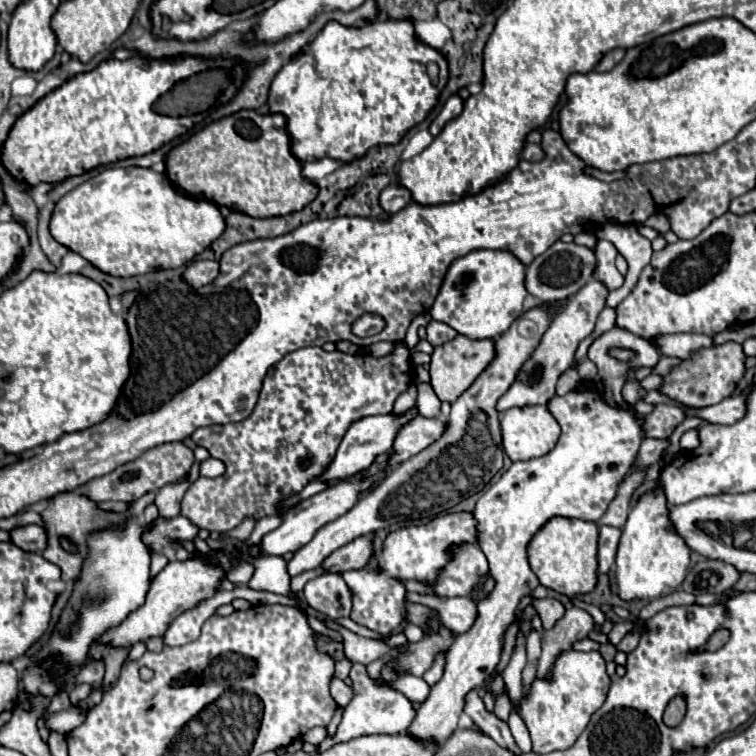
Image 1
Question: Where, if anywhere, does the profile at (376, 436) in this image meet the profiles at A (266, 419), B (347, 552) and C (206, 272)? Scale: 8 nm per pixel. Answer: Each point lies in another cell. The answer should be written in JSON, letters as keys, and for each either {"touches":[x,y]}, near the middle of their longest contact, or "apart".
{"A":{"touches":[343,436]},"B":"apart","C":"apart"}

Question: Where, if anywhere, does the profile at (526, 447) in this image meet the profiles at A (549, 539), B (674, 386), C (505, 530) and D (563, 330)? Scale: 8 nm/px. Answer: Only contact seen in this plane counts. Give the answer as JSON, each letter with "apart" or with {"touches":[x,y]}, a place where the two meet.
{"A":"apart","B":"apart","C":{"touches":[554,445]},"D":{"touches":[524,405]}}

